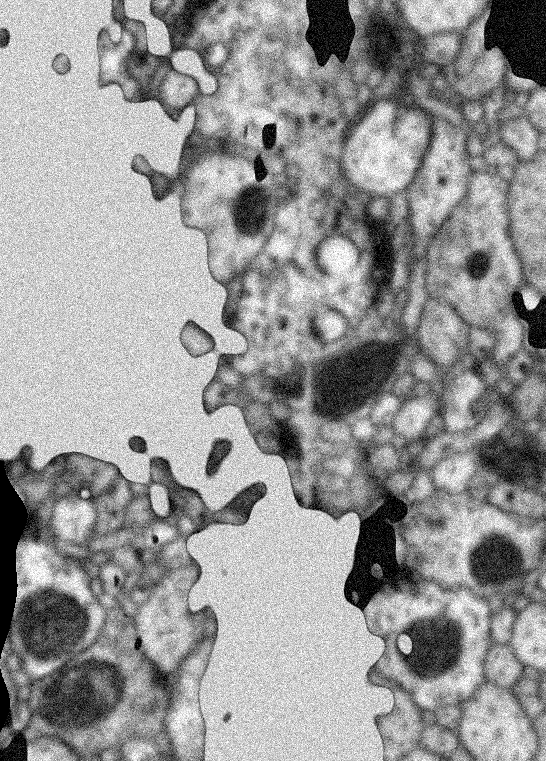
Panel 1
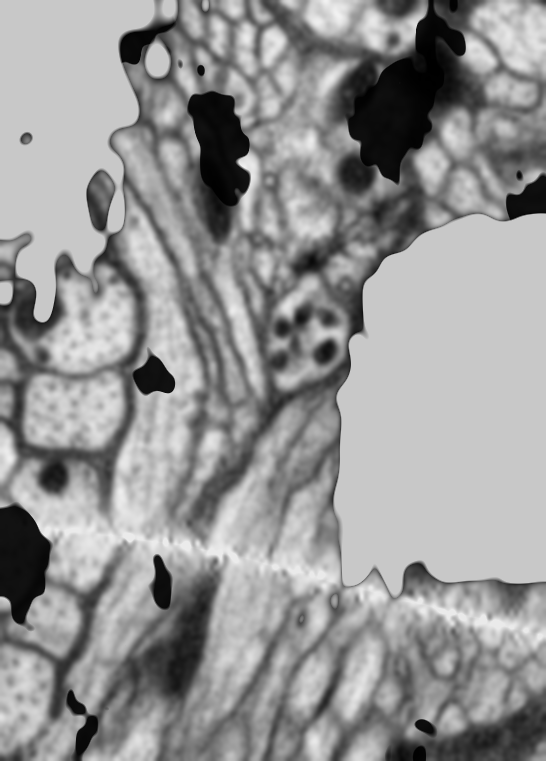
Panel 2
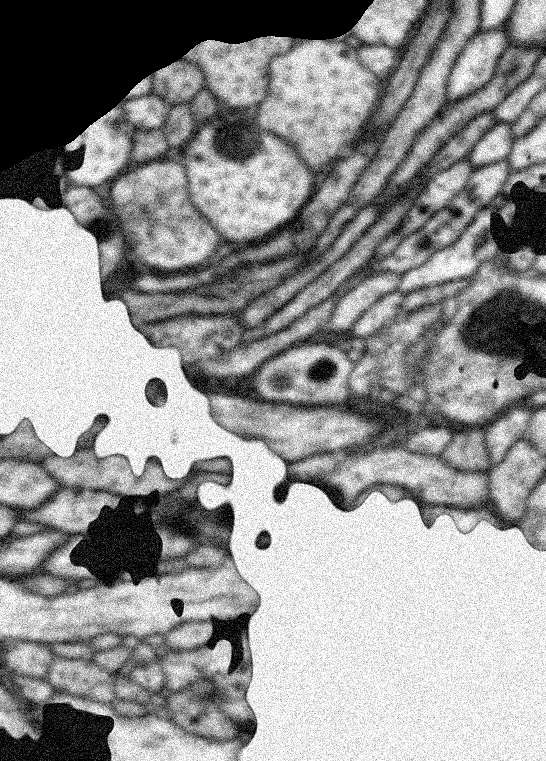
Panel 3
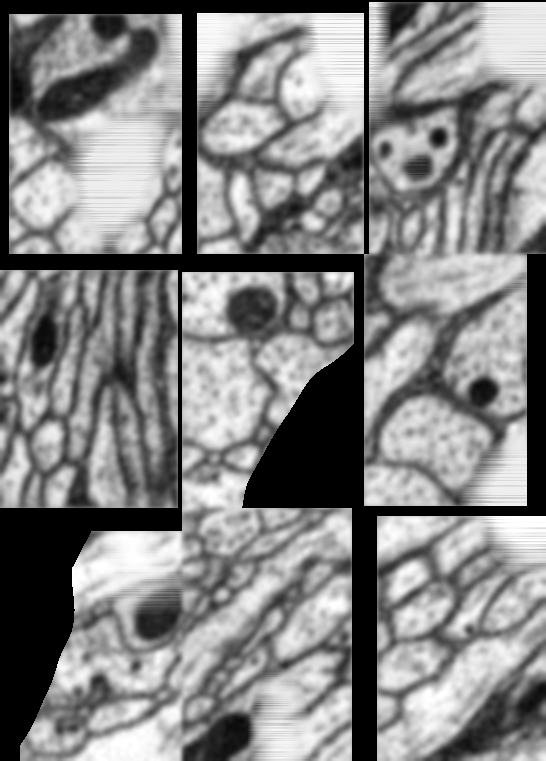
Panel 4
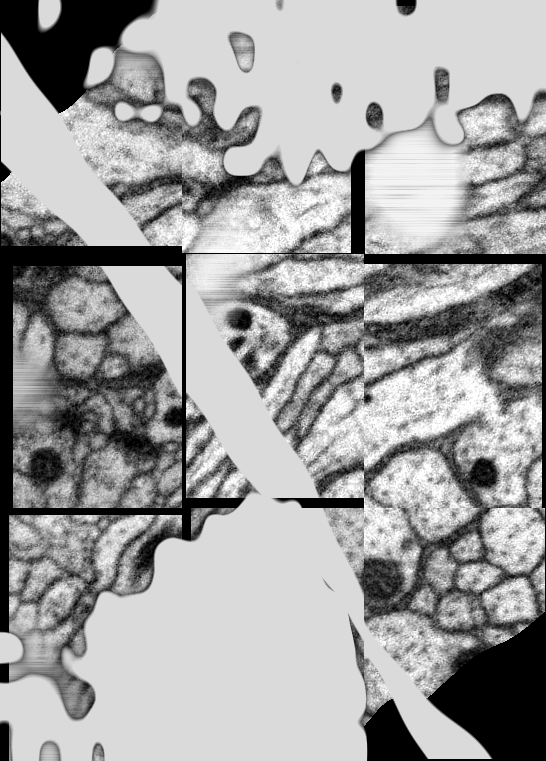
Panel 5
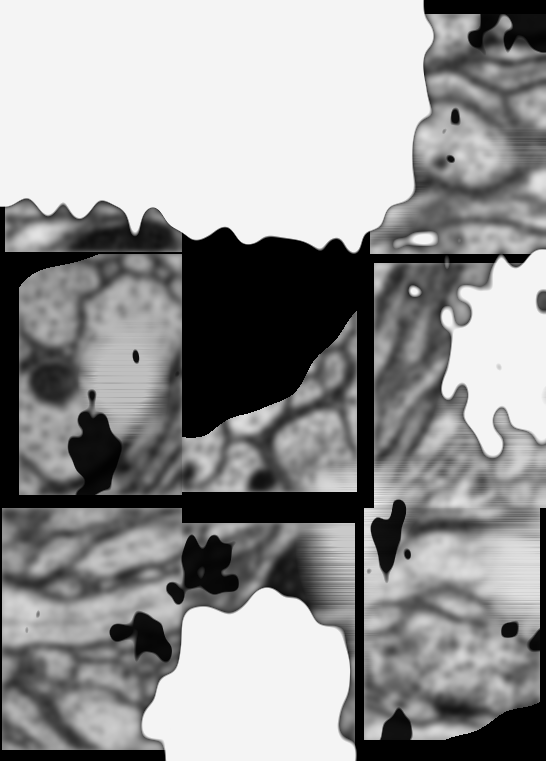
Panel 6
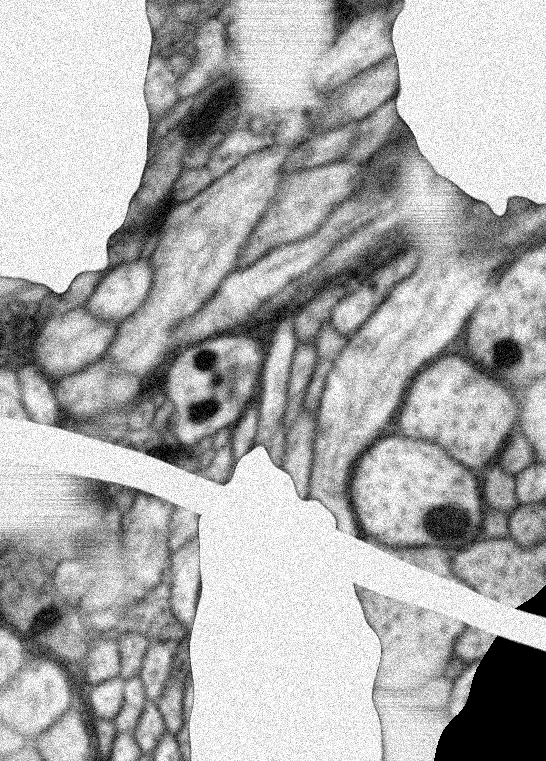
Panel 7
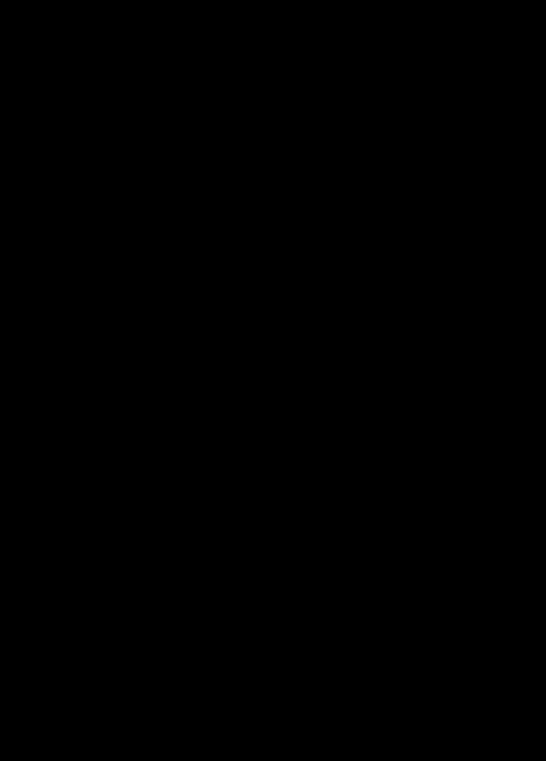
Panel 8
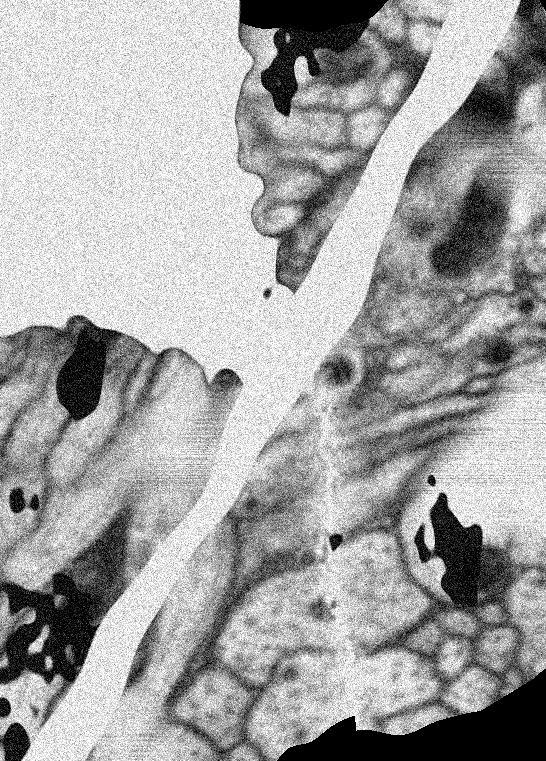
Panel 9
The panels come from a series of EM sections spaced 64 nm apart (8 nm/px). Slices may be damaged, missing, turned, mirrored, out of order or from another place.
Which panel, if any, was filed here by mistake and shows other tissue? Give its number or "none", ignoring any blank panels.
1

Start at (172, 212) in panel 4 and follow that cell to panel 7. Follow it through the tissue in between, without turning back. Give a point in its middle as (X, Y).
(150, 723)

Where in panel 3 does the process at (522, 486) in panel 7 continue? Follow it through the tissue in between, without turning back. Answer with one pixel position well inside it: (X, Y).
(146, 112)

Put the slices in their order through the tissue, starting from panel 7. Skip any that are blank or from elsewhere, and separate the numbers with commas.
7, 5, 2, 4, 9, 3, 6

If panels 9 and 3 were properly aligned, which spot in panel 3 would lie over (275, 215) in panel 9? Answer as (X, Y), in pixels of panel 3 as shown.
(427, 449)

